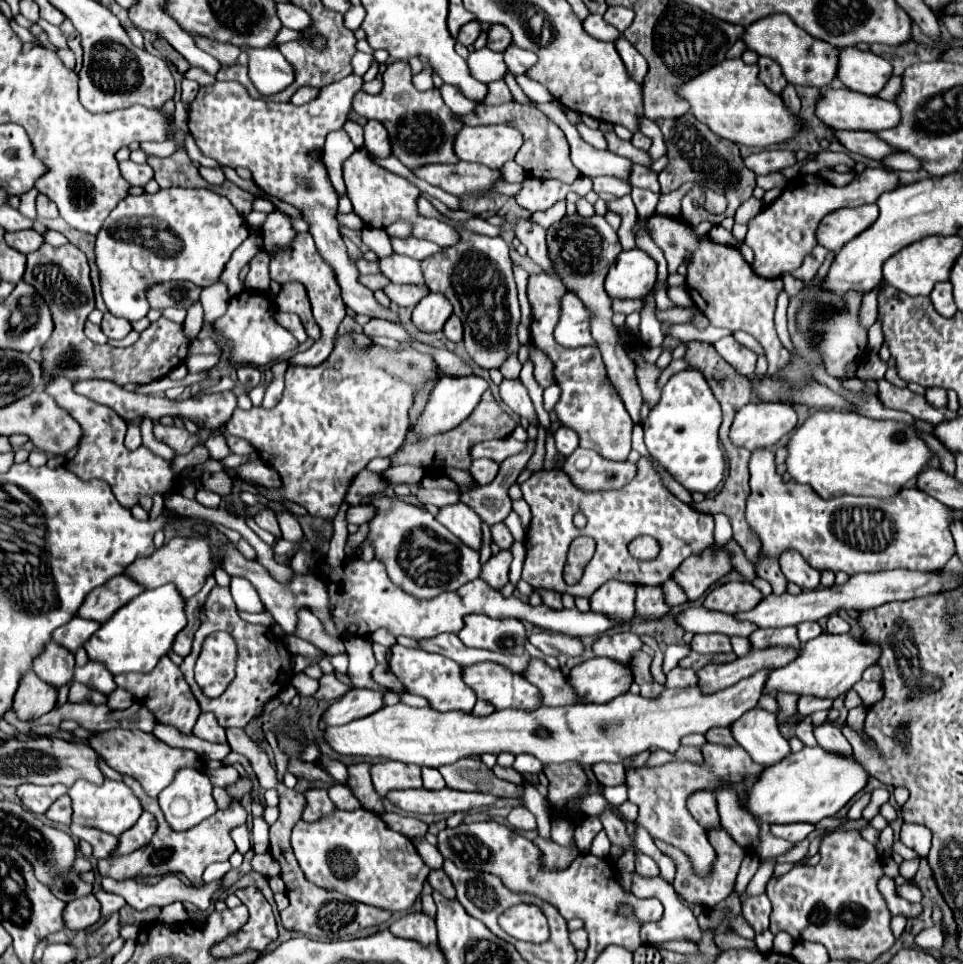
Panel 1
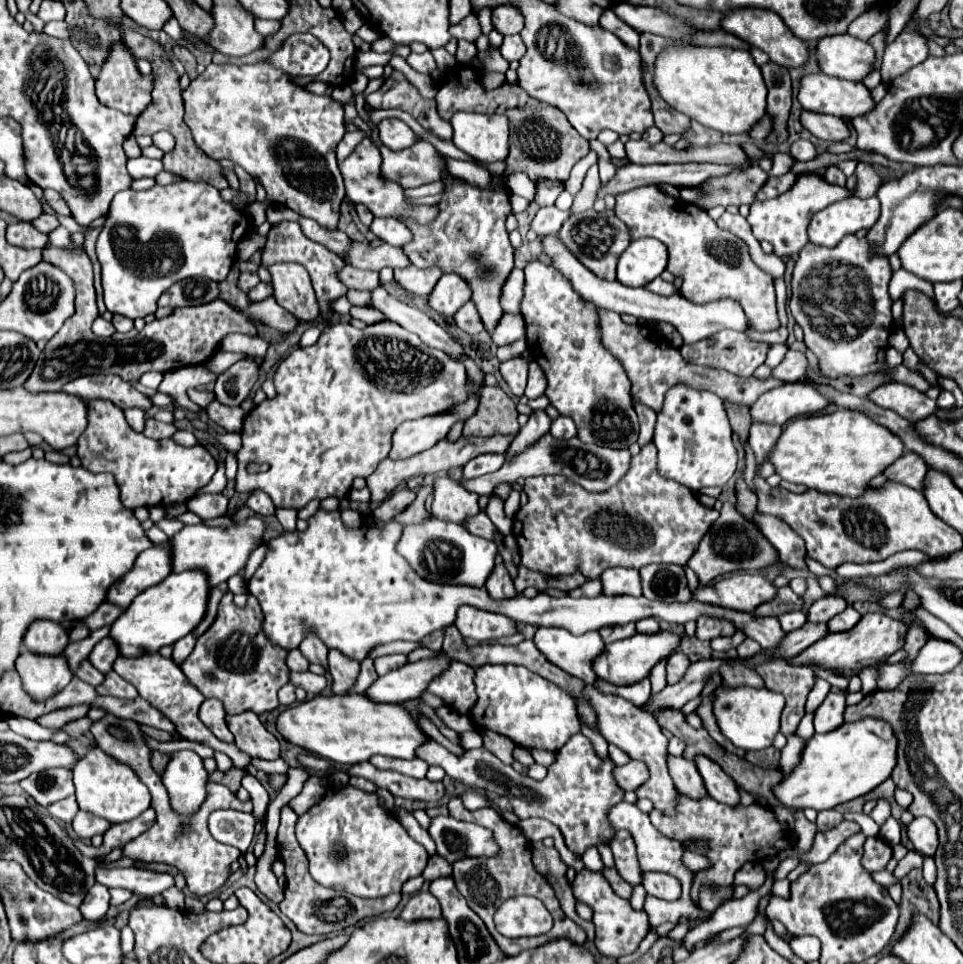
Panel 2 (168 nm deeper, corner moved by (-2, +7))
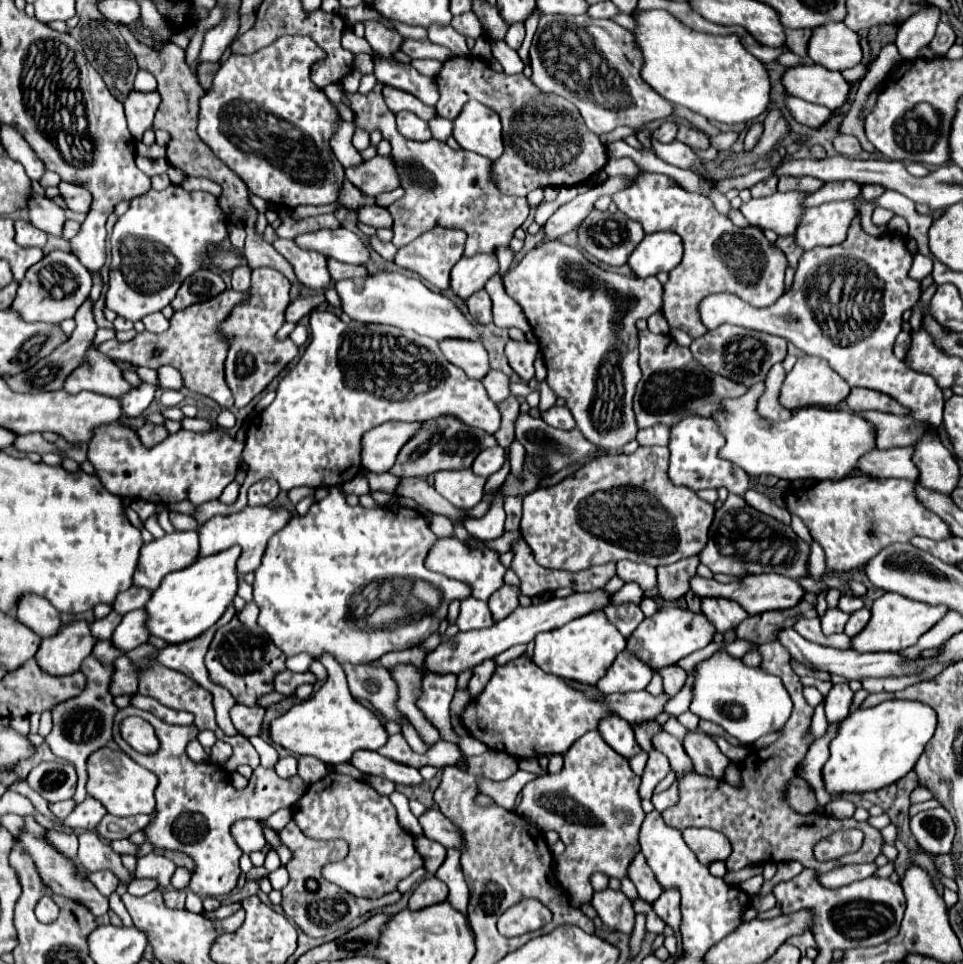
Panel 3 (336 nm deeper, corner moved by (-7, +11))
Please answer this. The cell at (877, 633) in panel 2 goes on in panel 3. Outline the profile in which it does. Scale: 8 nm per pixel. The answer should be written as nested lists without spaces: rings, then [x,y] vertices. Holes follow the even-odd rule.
[[[885,593],[879,599],[875,599],[871,609],[871,619],[867,627],[851,637],[851,649],[859,653],[869,651],[905,651],[907,647],[915,645],[917,639],[929,631],[943,615],[947,613],[947,607],[931,607],[927,603],[915,603],[911,599],[903,599],[903,595]]]

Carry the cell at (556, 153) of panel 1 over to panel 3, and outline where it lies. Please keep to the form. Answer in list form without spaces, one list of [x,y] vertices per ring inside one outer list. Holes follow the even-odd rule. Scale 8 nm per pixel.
[[[453,57],[443,63],[443,69],[435,77],[435,83],[439,87],[439,101],[437,101],[437,113],[445,119],[455,119],[461,113],[461,107],[475,99],[489,109],[493,109],[503,123],[503,143],[505,151],[495,161],[495,175],[499,175],[499,189],[505,195],[517,195],[525,197],[527,193],[539,189],[539,187],[571,187],[579,185],[585,179],[593,177],[597,171],[601,171],[607,163],[607,149],[601,145],[599,137],[595,137],[587,127],[579,111],[573,107],[571,101],[559,97],[559,95],[547,95],[535,89],[535,85],[523,75],[505,75],[497,73],[489,67],[487,61],[481,61],[477,57]]]

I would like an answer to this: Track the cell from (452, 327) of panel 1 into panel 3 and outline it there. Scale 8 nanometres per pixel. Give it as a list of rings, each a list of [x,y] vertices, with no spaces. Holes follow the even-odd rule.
[[[485,289],[477,291],[475,295],[471,295],[467,299],[467,309],[469,309],[471,317],[477,323],[481,323],[481,325],[489,325],[491,323],[491,299],[489,299]]]

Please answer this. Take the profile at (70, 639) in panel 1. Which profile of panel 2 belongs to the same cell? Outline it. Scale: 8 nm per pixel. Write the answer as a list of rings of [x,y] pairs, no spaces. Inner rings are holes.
[[[104,601],[90,617],[86,617],[86,619],[82,619],[82,621],[94,631],[94,629],[100,629],[100,627],[104,627],[104,625],[112,625],[122,613],[124,613],[124,607],[118,607],[118,605],[114,605],[114,603]]]

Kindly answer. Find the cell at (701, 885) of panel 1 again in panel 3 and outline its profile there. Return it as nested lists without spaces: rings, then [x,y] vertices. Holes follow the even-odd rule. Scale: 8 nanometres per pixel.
[[[777,641],[763,643],[757,647],[757,651],[761,653],[761,669],[771,675],[777,675],[793,699],[793,713],[789,721],[785,723],[785,727],[781,729],[783,735],[773,745],[761,751],[753,751],[743,761],[741,765],[743,787],[741,789],[731,787],[711,777],[703,777],[699,773],[689,773],[681,777],[677,781],[679,801],[661,813],[663,821],[679,831],[687,827],[709,827],[709,829],[721,831],[733,847],[731,855],[727,857],[729,871],[739,871],[747,865],[767,863],[767,861],[777,861],[777,863],[799,861],[803,867],[811,867],[821,873],[833,867],[845,865],[845,863],[873,863],[881,855],[881,849],[885,843],[879,829],[871,827],[869,823],[859,823],[855,819],[835,819],[829,815],[823,817],[815,813],[799,815],[791,811],[787,803],[783,803],[783,787],[787,785],[787,779],[791,779],[791,775],[797,773],[797,765],[803,761],[809,749],[809,743],[811,743],[811,739],[807,737],[807,729],[813,717],[813,707],[803,697],[803,683],[791,669],[791,657],[787,655],[787,651],[783,651],[783,647],[779,647]],[[851,827],[857,827],[865,833],[863,847],[855,855],[845,855],[843,859],[835,863],[819,863],[813,853],[815,845],[821,839],[829,837],[831,833],[841,831],[841,829],[851,829]]]

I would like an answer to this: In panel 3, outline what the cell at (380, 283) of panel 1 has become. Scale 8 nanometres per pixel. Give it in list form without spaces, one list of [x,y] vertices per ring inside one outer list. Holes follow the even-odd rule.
[[[329,259],[327,261],[327,267],[329,267],[329,273],[333,277],[333,281],[341,281],[341,279],[353,279],[353,277],[367,277],[369,271],[365,267],[357,267],[357,265],[347,265],[347,263],[341,263],[337,259]]]

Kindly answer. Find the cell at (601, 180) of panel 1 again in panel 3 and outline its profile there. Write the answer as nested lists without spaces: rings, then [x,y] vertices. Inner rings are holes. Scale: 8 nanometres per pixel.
[[[643,173],[631,187],[627,187],[627,191],[619,191],[619,195],[615,195],[611,199],[619,211],[623,211],[629,219],[635,219],[637,223],[641,223],[645,233],[673,231],[683,241],[683,249],[685,249],[683,261],[669,273],[669,281],[663,285],[665,293],[663,293],[663,309],[661,311],[671,327],[685,329],[693,339],[705,335],[707,329],[699,321],[697,305],[703,297],[707,297],[711,293],[719,293],[719,291],[735,293],[753,307],[769,307],[783,295],[783,277],[785,277],[785,269],[787,269],[785,255],[779,249],[769,245],[769,241],[765,239],[761,229],[757,229],[757,227],[743,229],[743,227],[733,225],[727,217],[719,215],[719,211],[715,211],[715,205],[711,203],[711,199],[697,195],[697,193],[689,193],[689,191],[681,189],[673,179],[669,179],[667,175],[659,175],[659,173]]]

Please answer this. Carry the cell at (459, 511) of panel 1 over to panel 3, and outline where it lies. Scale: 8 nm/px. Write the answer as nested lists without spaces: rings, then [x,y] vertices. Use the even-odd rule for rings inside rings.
[[[471,469],[435,473],[437,493],[463,509],[473,509],[483,499],[483,485],[485,479],[477,477]]]

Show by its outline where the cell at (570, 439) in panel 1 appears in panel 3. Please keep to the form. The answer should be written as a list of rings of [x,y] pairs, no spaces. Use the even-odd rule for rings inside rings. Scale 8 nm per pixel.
[[[553,405],[549,411],[545,411],[541,415],[545,419],[545,423],[549,423],[551,427],[557,427],[557,429],[575,429],[575,419],[571,415],[571,411],[567,407],[559,407],[559,405]]]

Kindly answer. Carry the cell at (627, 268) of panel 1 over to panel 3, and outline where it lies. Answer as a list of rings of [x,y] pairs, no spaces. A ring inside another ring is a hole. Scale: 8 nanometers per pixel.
[[[651,233],[643,237],[643,243],[629,255],[627,265],[635,277],[651,277],[661,271],[671,271],[681,263],[683,245],[675,233]]]

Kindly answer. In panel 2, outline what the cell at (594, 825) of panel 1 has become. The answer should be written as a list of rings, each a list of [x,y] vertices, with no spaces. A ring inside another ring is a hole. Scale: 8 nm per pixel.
[[[590,847],[590,849],[584,853],[582,861],[584,861],[586,869],[590,869],[590,871],[602,871],[602,869],[604,869],[604,863],[602,863],[600,853],[598,853],[596,847]]]

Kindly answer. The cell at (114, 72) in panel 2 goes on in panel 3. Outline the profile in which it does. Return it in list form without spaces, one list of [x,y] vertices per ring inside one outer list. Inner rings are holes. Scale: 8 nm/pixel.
[[[131,91],[127,93],[123,107],[125,107],[125,115],[127,115],[127,123],[129,123],[129,131],[131,135],[141,141],[143,133],[151,127],[153,123],[153,115],[159,107],[159,93],[151,91],[151,93],[141,93],[141,91]]]

